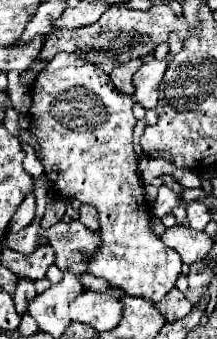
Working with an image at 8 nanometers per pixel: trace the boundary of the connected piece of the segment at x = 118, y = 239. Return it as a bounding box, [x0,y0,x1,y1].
[29,52,183,302]

